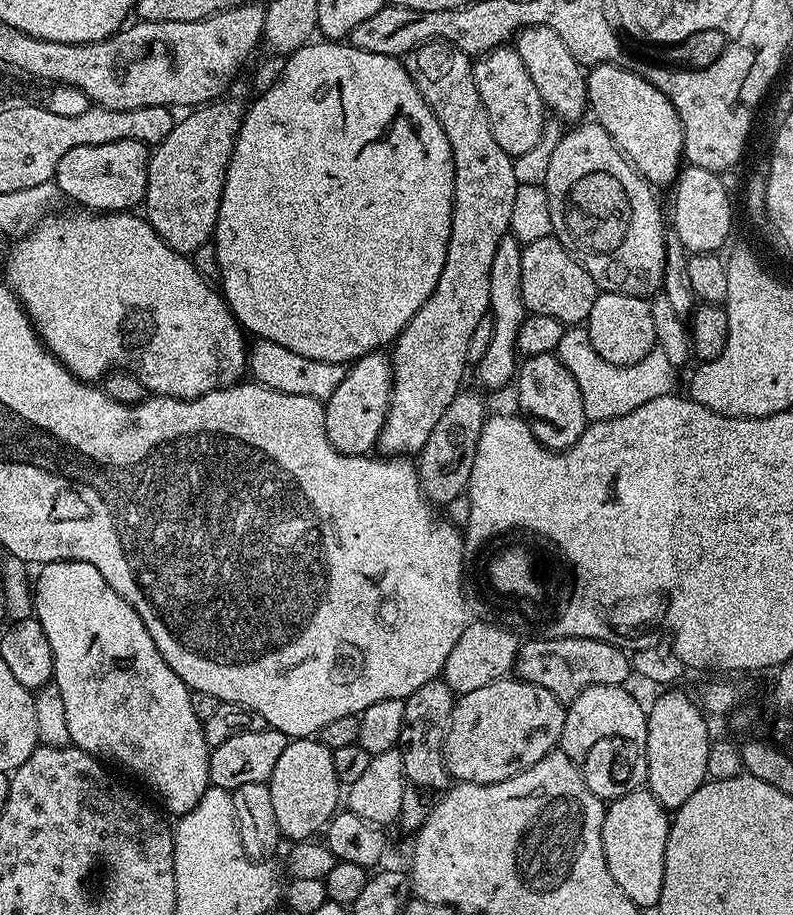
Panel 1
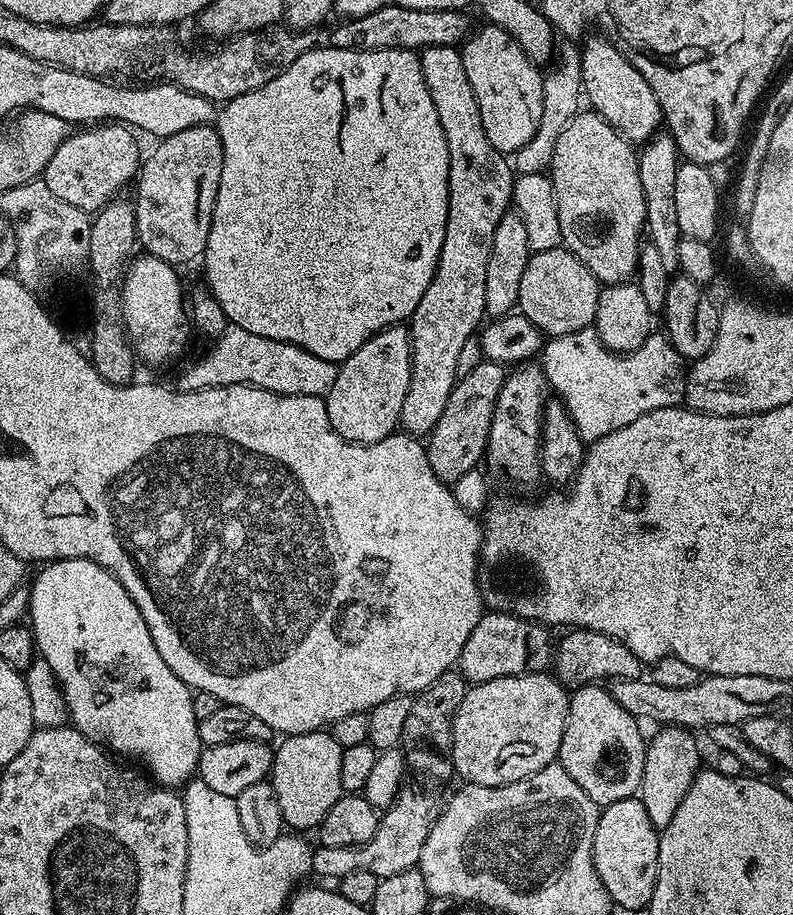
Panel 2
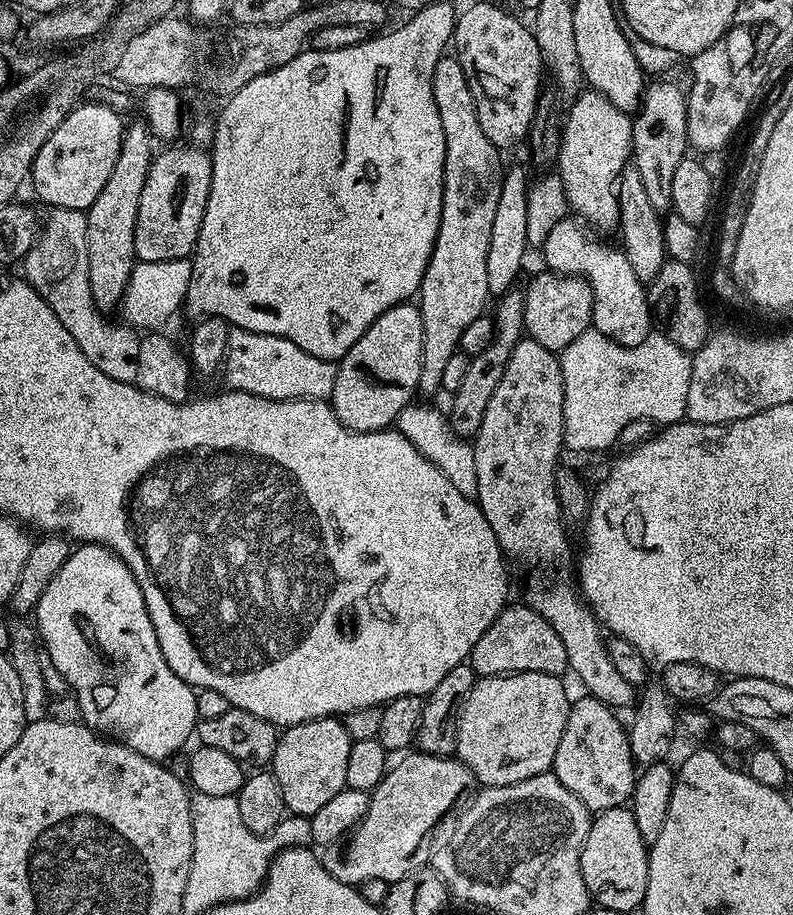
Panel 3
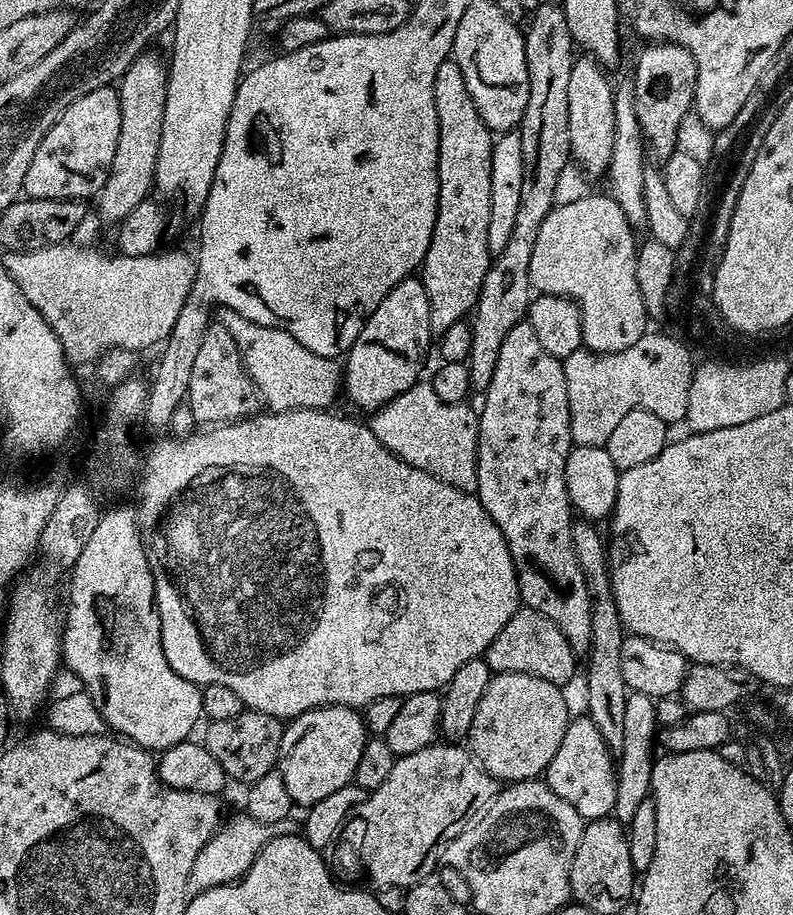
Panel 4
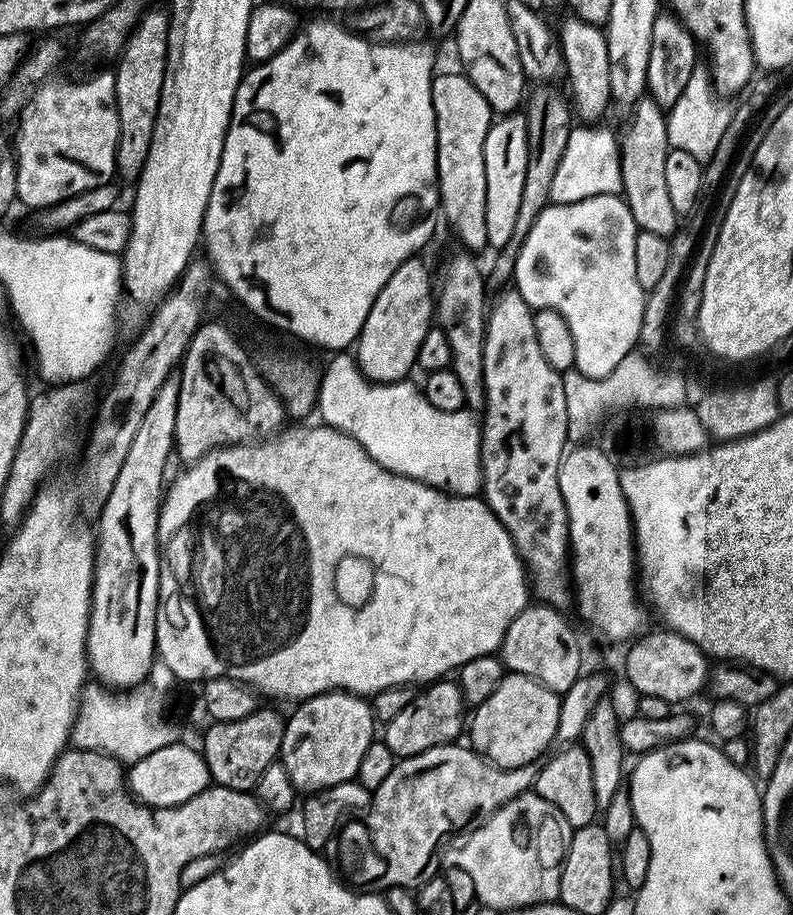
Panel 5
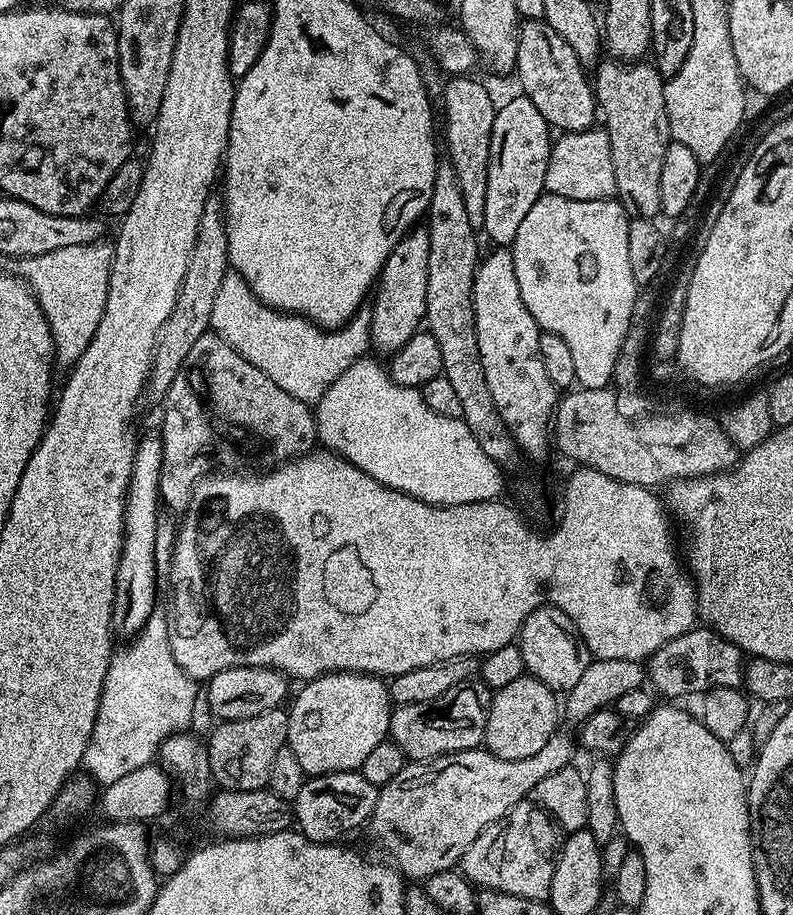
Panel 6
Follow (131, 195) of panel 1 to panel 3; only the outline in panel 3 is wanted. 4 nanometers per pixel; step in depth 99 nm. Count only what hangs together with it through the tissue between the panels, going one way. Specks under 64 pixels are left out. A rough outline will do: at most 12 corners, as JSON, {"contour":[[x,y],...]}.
{"contour":[[80,102],[32,163],[49,209],[83,212],[114,171],[125,121]]}

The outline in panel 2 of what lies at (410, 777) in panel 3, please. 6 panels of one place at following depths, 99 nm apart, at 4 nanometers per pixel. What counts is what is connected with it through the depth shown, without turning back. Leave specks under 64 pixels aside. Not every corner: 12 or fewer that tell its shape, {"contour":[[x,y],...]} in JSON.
{"contour":[[401,787],[374,838],[317,847],[313,873],[378,877],[417,867],[442,800]]}

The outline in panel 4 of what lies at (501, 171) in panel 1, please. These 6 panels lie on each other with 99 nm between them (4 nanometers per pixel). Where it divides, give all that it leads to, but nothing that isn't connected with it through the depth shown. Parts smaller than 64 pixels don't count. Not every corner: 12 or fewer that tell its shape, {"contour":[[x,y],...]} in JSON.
{"contour":[[462,70],[434,74],[440,201],[418,278],[439,334],[492,263],[490,158]]}

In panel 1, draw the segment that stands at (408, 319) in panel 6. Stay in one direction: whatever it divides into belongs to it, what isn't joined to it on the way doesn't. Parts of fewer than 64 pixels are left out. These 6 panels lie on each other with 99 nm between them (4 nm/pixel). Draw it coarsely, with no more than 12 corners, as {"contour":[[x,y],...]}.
{"contour":[[361,356],[324,404],[326,438],[347,456],[380,443],[392,361]]}

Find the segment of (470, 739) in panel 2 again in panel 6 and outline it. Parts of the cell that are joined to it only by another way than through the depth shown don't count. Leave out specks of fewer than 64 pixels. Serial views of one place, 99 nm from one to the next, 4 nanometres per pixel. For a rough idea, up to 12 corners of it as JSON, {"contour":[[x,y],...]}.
{"contour":[[527,674],[495,689],[484,744],[530,758],[558,730],[558,696]]}

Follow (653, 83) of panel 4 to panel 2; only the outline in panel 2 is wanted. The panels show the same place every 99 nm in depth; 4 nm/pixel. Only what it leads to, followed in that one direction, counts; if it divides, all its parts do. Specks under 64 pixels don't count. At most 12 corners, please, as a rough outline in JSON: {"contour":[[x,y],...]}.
{"contour":[[672,136],[639,149],[644,232],[666,270],[680,267],[674,182],[682,157]]}

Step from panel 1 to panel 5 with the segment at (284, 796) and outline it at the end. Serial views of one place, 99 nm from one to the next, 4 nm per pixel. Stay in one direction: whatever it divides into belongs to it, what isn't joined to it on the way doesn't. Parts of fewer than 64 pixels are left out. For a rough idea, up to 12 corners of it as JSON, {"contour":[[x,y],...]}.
{"contour":[[311,696],[278,760],[297,793],[355,781],[378,732],[371,703]]}

